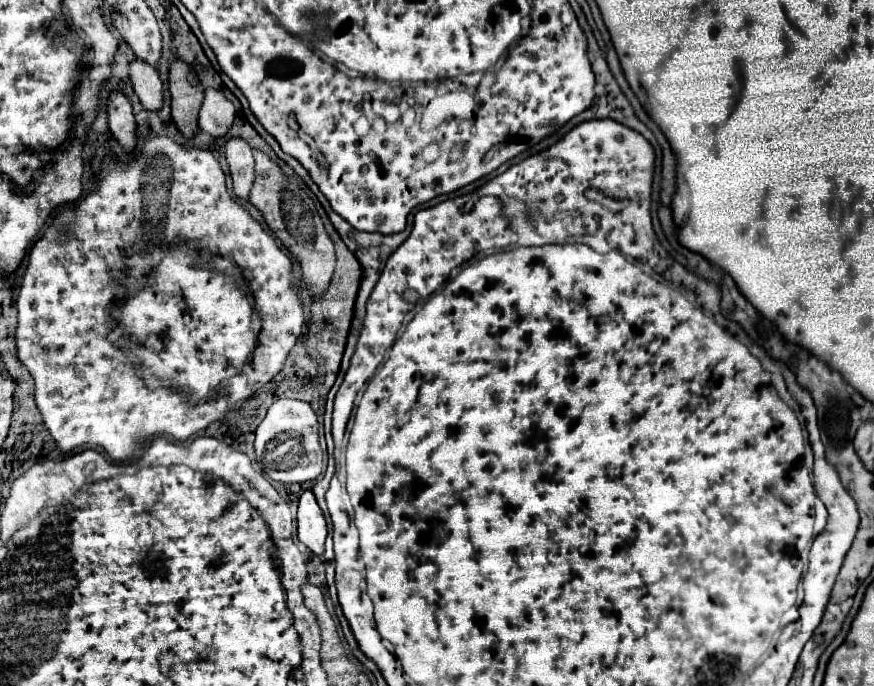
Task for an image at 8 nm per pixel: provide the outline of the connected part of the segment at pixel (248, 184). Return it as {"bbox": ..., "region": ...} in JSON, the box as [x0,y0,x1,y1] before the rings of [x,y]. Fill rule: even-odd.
{"bbox":[226,137,254,201],"region":[[[240,137],[230,139],[226,145],[226,159],[230,165],[232,189],[236,197],[246,201],[254,183],[254,155],[250,145]]]}

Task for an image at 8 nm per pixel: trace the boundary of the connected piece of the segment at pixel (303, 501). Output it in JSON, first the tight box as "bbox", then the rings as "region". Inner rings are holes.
{"bbox":[298,491,326,557],"region":[[[304,491],[298,503],[298,539],[318,557],[324,555],[324,539],[326,539],[326,519],[316,503],[312,491]]]}

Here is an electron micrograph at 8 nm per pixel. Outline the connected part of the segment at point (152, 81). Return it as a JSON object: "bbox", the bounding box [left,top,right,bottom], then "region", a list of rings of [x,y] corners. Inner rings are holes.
{"bbox":[130,59,162,111],"region":[[[140,59],[130,63],[130,81],[132,87],[148,111],[158,111],[162,107],[162,81],[158,77],[158,71],[150,65],[142,65]]]}

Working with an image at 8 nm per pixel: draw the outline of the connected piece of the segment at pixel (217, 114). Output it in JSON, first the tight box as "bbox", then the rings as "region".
{"bbox":[200,89,236,137],"region":[[[206,89],[206,97],[200,109],[200,129],[212,137],[224,137],[232,127],[236,109],[216,89]]]}

